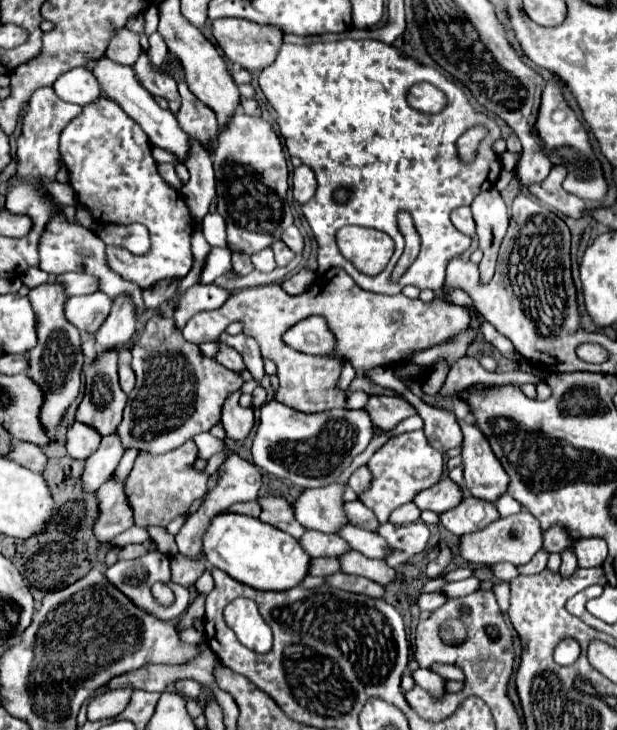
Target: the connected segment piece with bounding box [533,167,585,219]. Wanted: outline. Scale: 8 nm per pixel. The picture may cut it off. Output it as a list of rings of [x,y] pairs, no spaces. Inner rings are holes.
[[[553,167],[551,169],[551,175],[543,183],[533,185],[533,195],[539,201],[543,201],[545,205],[553,207],[555,211],[559,211],[563,215],[569,215],[573,219],[579,219],[579,217],[583,217],[585,201],[581,201],[579,197],[567,193],[561,187],[565,175],[567,175],[567,169],[565,167]]]

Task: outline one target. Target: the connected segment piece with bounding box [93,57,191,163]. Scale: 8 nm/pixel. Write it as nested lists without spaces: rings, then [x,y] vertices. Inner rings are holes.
[[[101,57],[101,59],[97,61],[93,73],[95,73],[95,77],[97,77],[97,81],[99,81],[101,89],[103,89],[103,95],[109,97],[109,99],[113,99],[115,103],[119,103],[119,107],[121,107],[131,119],[135,119],[135,121],[141,125],[141,129],[147,133],[151,145],[161,147],[161,149],[167,149],[169,153],[173,153],[173,155],[177,157],[179,163],[185,163],[185,161],[189,159],[189,151],[191,151],[191,147],[189,147],[189,137],[187,137],[187,133],[179,127],[177,117],[175,117],[173,113],[161,109],[161,107],[153,101],[151,93],[149,93],[145,87],[141,87],[141,83],[137,81],[135,71],[133,71],[131,67],[117,65],[115,61],[109,61],[107,57]]]

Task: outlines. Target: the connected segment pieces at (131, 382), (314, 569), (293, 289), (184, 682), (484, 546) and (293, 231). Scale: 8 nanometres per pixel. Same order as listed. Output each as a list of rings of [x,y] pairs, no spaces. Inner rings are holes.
[[[119,365],[119,383],[125,393],[131,393],[135,387],[135,373],[129,365]]]
[[[317,557],[309,563],[309,575],[329,575],[339,571],[339,561],[335,557]]]
[[[301,269],[299,273],[295,273],[289,281],[283,281],[281,283],[281,287],[287,291],[287,293],[291,293],[291,295],[299,295],[299,293],[303,293],[311,283],[313,283],[313,279],[315,279],[315,271],[313,269]]]
[[[179,679],[179,681],[175,683],[175,689],[177,689],[177,693],[183,693],[183,695],[187,695],[187,697],[197,699],[201,687],[199,687],[199,683],[193,681],[193,679]]]
[[[521,511],[511,517],[501,517],[481,531],[459,537],[461,557],[473,565],[493,565],[501,561],[513,565],[525,565],[539,549],[541,549],[541,527],[539,521],[529,511]]]
[[[291,225],[291,227],[283,233],[281,239],[285,241],[285,245],[287,245],[295,255],[299,255],[299,253],[303,251],[303,237],[301,237],[301,233],[299,233],[299,229],[297,229],[295,225]]]

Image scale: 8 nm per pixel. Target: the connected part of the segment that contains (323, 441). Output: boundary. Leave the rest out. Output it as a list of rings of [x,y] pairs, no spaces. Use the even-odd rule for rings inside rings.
[[[269,401],[261,407],[261,423],[253,439],[253,461],[267,473],[287,479],[301,489],[325,487],[365,451],[373,439],[373,425],[365,411],[329,409],[321,413],[303,413],[289,409],[279,401]]]

